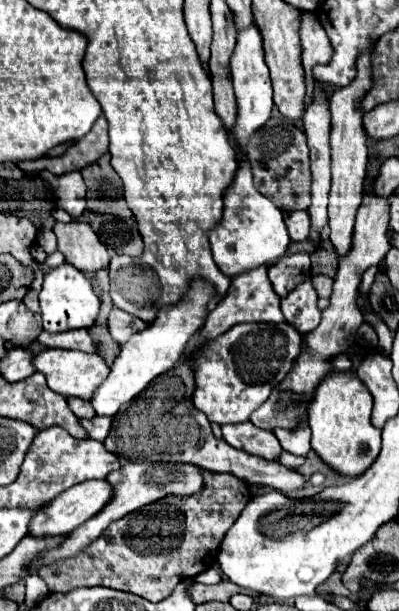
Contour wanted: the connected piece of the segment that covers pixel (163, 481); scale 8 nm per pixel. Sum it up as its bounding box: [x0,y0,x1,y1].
[34,461,204,569]

